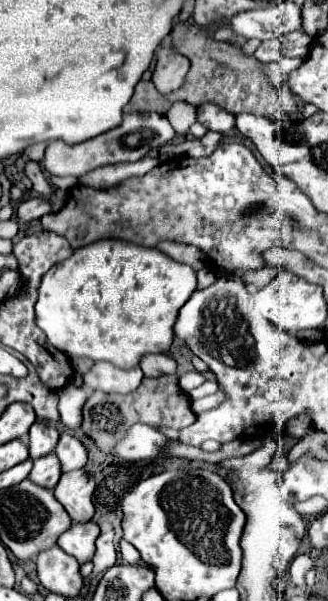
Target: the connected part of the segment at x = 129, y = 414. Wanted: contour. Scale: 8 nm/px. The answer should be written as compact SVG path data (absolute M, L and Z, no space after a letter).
M163 375L157 379L143 377L141 385L127 395L113 395L95 391L83 409L83 431L97 443L103 453L111 453L115 441L121 439L121 433L129 429L133 423L147 425L163 425L171 429L181 429L195 421L195 413L191 409L191 399L179 387L177 375Z

